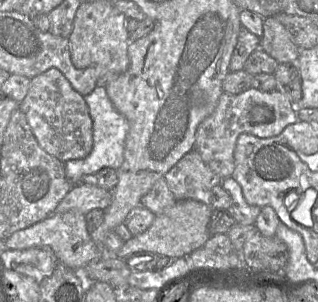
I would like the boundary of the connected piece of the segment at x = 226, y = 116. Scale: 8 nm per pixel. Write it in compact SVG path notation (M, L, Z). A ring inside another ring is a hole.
M251 87L239 94L223 92L213 113L199 124L193 149L223 180L233 175L234 150L240 134L248 133L258 138L274 137L287 125L298 121L296 105L288 98L285 90L261 91Z

